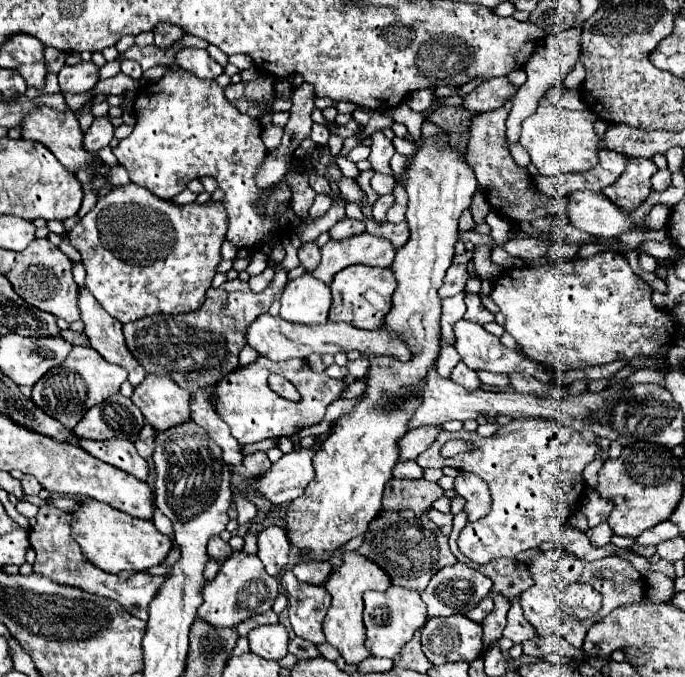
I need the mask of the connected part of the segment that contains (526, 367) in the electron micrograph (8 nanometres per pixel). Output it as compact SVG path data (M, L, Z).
M461 319L461 321L457 321L453 325L453 329L455 329L455 339L457 339L455 341L455 349L457 349L457 353L461 355L461 361L467 367L485 369L485 371L493 371L493 373L513 373L513 371L517 371L517 373L529 373L531 377L535 377L541 383L551 383L553 381L553 373L547 367L543 367L543 365L539 365L535 361L529 361L523 355L507 349L505 345L501 345L501 341L495 335L485 331L483 325L477 325L477 323L471 323L467 319Z

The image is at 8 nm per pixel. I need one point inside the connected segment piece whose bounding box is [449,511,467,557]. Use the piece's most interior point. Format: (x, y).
(460, 521)

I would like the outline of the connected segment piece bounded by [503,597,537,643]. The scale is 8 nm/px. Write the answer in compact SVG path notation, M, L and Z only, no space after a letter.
M513 597L511 609L507 613L507 627L503 631L503 637L509 637L513 643L523 643L525 639L533 639L535 635L537 635L535 629L523 617L519 597Z

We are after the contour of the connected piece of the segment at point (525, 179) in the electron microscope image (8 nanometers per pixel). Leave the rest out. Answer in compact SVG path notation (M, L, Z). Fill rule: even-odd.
M513 97L509 101L505 101L503 107L491 109L487 113L479 113L471 119L469 157L467 159L475 171L475 177L477 177L479 185L487 189L489 205L493 205L495 213L505 219L533 221L537 217L549 215L549 209L551 209L551 215L561 215L567 209L567 197L553 199L543 193L535 193L531 187L529 175L515 165L509 149L505 147L505 119L509 115L511 103L513 103Z

